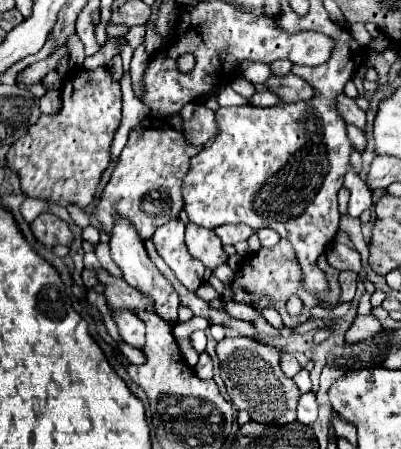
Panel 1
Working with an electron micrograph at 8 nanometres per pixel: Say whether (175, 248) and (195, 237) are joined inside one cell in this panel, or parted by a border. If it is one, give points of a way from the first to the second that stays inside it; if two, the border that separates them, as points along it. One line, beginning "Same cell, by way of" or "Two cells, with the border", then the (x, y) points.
Two cells, with the border (185, 226), (185, 243), (188, 252), (190, 252), (190, 254), (194, 256), (194, 258), (200, 260), (200, 262), (204, 264), (205, 268)

